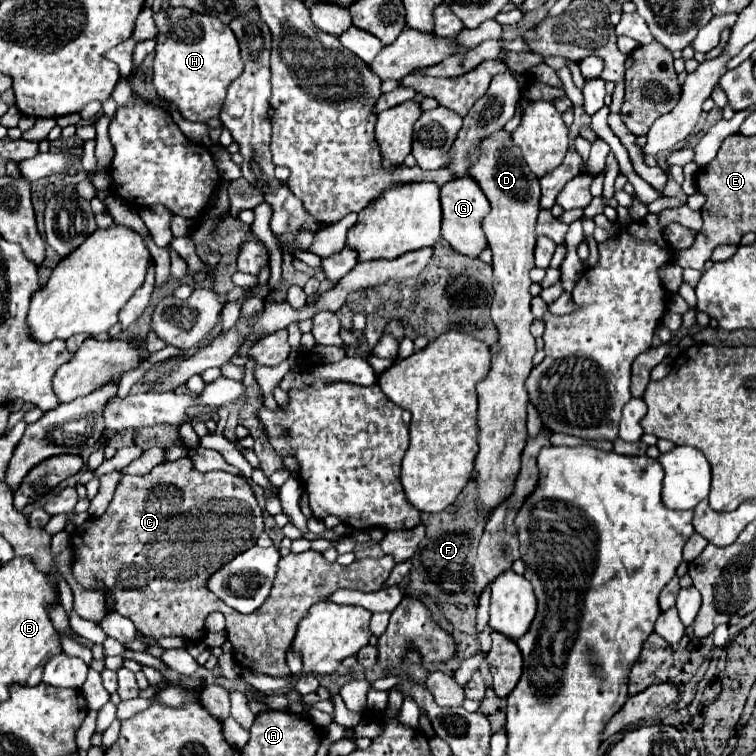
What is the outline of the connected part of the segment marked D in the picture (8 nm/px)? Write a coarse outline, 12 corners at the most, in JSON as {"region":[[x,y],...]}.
{"region":[[504,130],[468,174],[492,206],[490,316],[476,388],[482,512],[512,492],[536,354],[530,270],[540,184]]}

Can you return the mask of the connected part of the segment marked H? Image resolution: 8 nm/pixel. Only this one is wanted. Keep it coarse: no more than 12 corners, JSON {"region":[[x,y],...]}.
{"region":[[160,10],[152,86],[184,120],[218,118],[244,68],[234,32]]}

